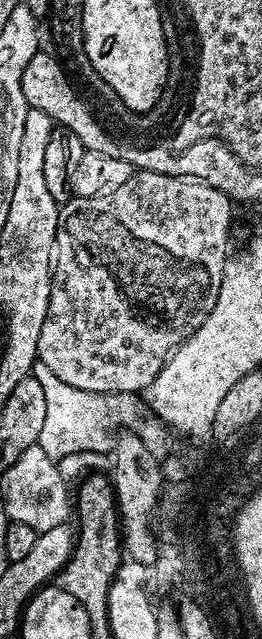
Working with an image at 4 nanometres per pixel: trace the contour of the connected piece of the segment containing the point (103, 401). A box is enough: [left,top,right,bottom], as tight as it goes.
[31,363,166,461]

